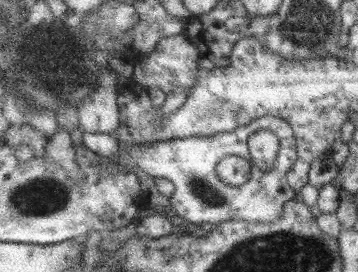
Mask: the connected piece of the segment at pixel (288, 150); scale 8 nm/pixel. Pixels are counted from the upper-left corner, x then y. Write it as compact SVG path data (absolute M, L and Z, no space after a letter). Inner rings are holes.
M263 116L260 119L257 119L255 122L252 122L250 125L240 127L239 129L236 129L236 131L230 131L226 133L220 133L220 135L212 135L212 137L188 137L186 139L175 139L172 141L159 141L159 142L153 142L153 143L146 143L146 144L135 144L131 148L123 148L122 152L120 152L120 156L114 156L114 158L110 158L110 162L108 163L108 166L104 166L102 164L102 171L106 171L106 174L111 173L113 171L112 167L116 167L116 171L120 171L120 169L128 169L128 171L138 171L138 169L141 169L144 171L144 173L147 173L148 175L151 175L154 178L158 177L166 177L166 179L172 179L174 183L176 183L176 193L171 198L172 205L174 207L174 211L178 213L182 219L182 222L191 222L193 224L201 224L201 223L219 223L230 220L246 220L246 221L252 221L252 222L274 222L276 220L280 220L282 218L282 214L284 214L284 210L286 210L286 203L290 202L290 200L296 200L296 195L298 190L295 187L292 187L292 184L289 181L289 175L290 171L292 171L292 168L296 165L296 162L299 160L299 141L297 138L297 133L295 132L295 128L293 127L292 123L286 119L282 119L282 117L278 116ZM260 129L269 129L273 133L278 133L280 137L282 137L282 151L280 151L280 159L278 159L278 162L276 162L276 166L272 168L272 170L264 170L260 168L260 166L256 165L254 161L252 160L252 153L250 153L250 137L254 135L254 133L258 133ZM230 155L238 155L240 157L244 157L244 159L250 159L252 163L254 164L253 167L253 175L252 179L246 183L246 185L241 186L230 186L227 185L226 182L224 182L220 174L218 173L218 165L220 165L220 161L224 159L224 157L230 157Z

